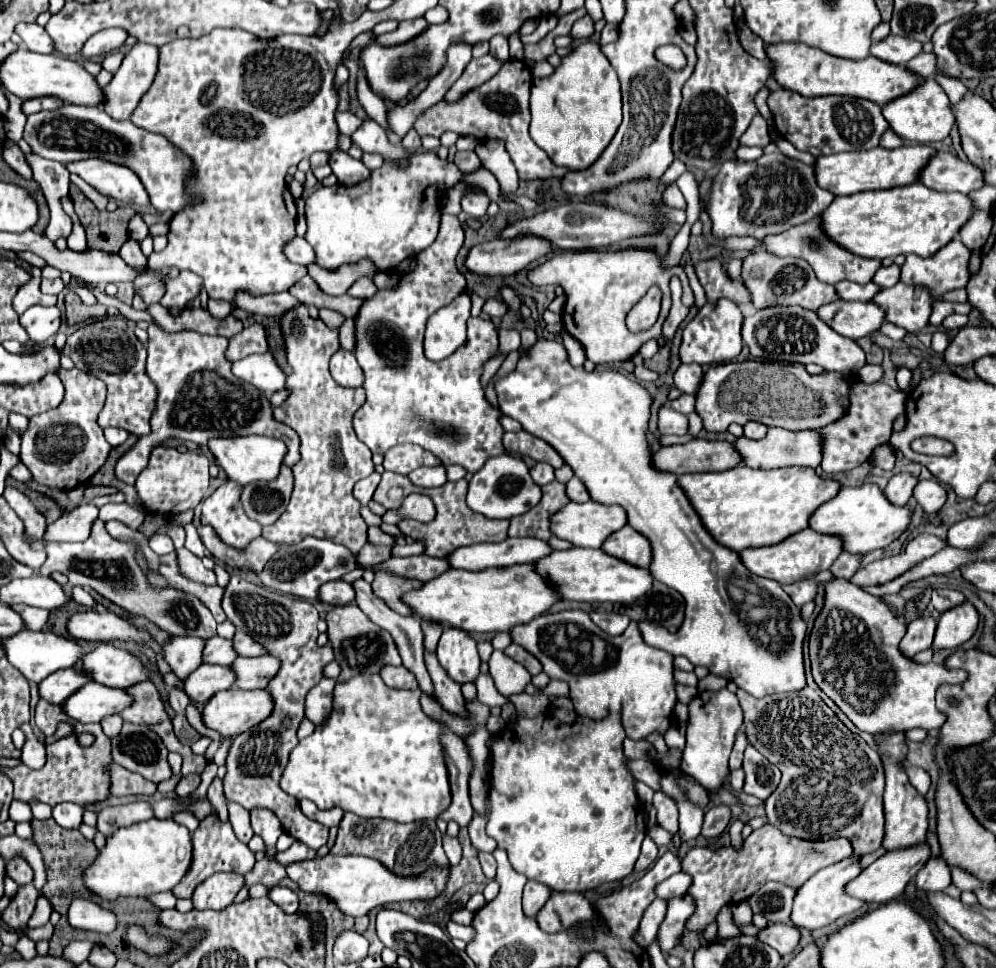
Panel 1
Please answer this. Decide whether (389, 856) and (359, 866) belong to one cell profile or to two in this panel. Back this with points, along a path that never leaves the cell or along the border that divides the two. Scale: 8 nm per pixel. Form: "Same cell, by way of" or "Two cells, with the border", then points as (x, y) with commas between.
Two cells, with the border (330, 852), (333, 855), (364, 855), (365, 857), (378, 859), (388, 870), (402, 876), (424, 874), (432, 866), (447, 866), (448, 864)

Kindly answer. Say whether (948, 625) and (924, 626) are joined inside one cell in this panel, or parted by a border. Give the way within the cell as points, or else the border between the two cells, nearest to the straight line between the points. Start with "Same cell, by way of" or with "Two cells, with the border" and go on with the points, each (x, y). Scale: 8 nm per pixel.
Two cells, with the border (912, 659), (913, 657), (915, 657), (915, 655), (917, 655), (917, 653), (926, 651), (927, 649), (931, 648), (931, 645), (934, 641), (937, 619)

